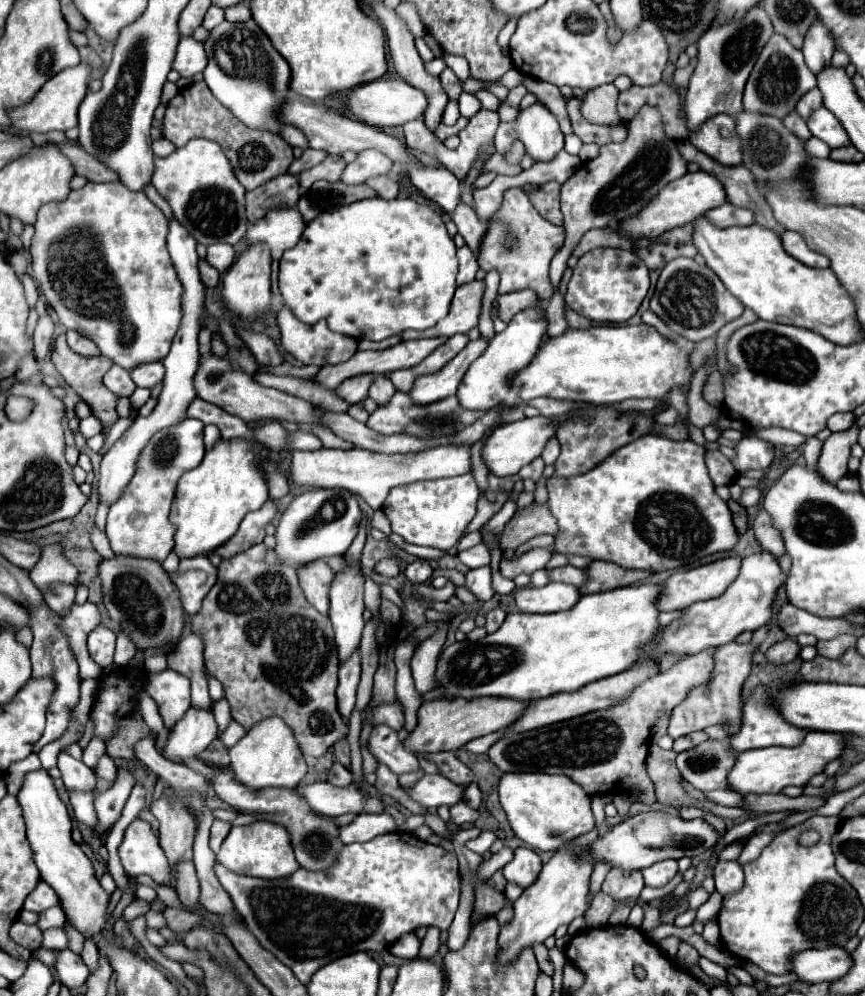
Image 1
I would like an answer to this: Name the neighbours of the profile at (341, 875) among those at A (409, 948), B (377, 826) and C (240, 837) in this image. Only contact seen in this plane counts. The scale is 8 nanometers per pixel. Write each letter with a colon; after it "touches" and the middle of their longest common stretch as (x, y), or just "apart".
A: touches (399, 937)
B: touches (371, 839)
C: touches (253, 876)

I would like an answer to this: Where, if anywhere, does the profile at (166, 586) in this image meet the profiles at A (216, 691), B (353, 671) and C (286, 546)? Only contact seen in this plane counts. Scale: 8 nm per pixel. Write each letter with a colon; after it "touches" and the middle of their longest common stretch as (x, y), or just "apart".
A: apart
B: apart
C: apart

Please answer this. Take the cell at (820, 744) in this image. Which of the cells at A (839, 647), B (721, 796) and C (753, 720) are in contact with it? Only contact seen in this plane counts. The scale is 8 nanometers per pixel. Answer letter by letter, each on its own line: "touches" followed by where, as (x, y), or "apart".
A: apart
B: touches (736, 792)
C: touches (774, 745)

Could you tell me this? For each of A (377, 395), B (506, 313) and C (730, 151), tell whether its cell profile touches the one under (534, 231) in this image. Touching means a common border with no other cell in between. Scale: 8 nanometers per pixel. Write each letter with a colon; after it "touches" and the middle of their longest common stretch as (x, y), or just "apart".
A: apart
B: touches (524, 289)
C: apart

